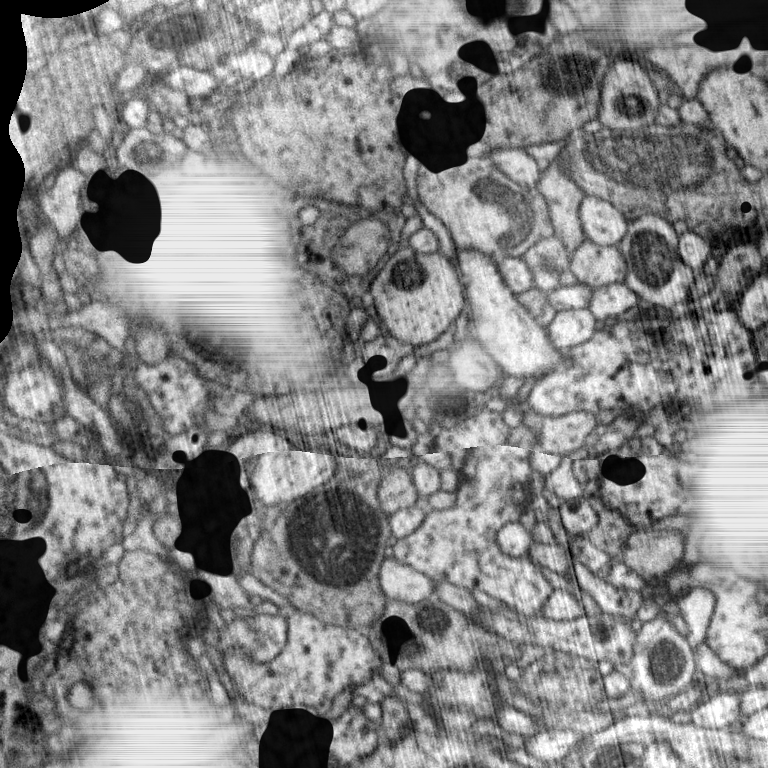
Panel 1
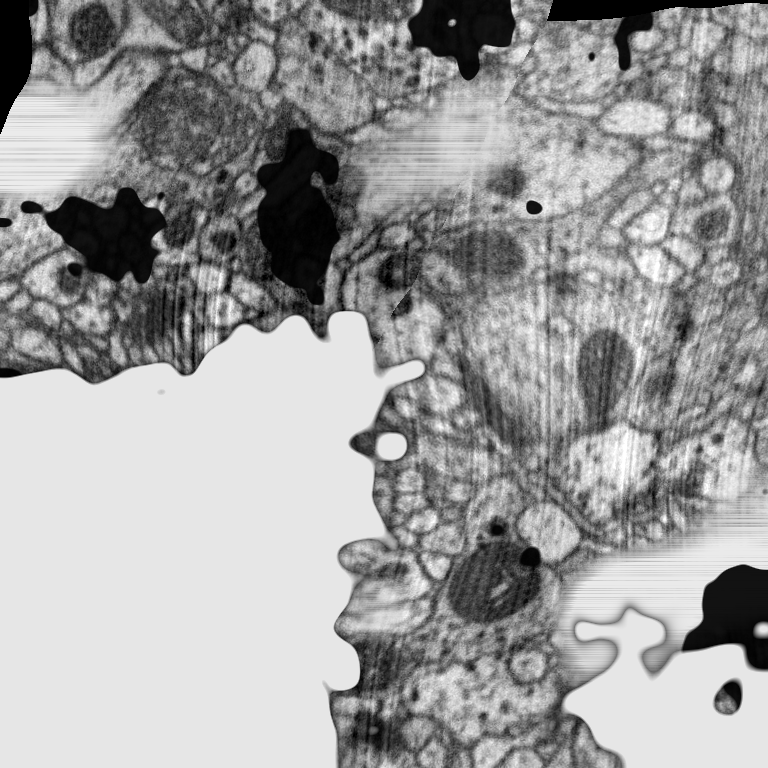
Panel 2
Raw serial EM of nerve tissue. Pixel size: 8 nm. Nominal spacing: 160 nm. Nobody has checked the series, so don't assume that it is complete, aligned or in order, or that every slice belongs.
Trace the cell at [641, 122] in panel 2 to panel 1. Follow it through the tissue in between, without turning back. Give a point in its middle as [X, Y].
[249, 65]

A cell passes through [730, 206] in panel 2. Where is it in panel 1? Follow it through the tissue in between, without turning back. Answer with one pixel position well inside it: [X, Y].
[143, 153]

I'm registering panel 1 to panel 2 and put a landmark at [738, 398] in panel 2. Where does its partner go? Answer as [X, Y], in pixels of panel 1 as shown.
[45, 308]

